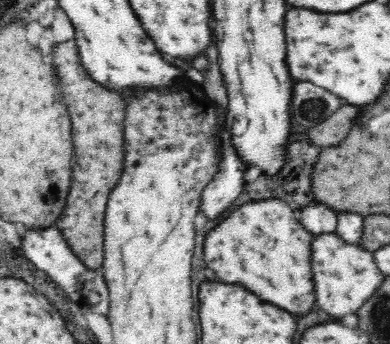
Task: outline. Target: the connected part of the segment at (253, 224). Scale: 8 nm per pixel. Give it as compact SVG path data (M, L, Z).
M263 200L241 206L229 220L219 224L205 240L205 260L223 284L241 284L245 290L259 296L293 316L307 316L315 306L313 294L313 260L311 260L311 234L295 220L295 212L283 200Z

